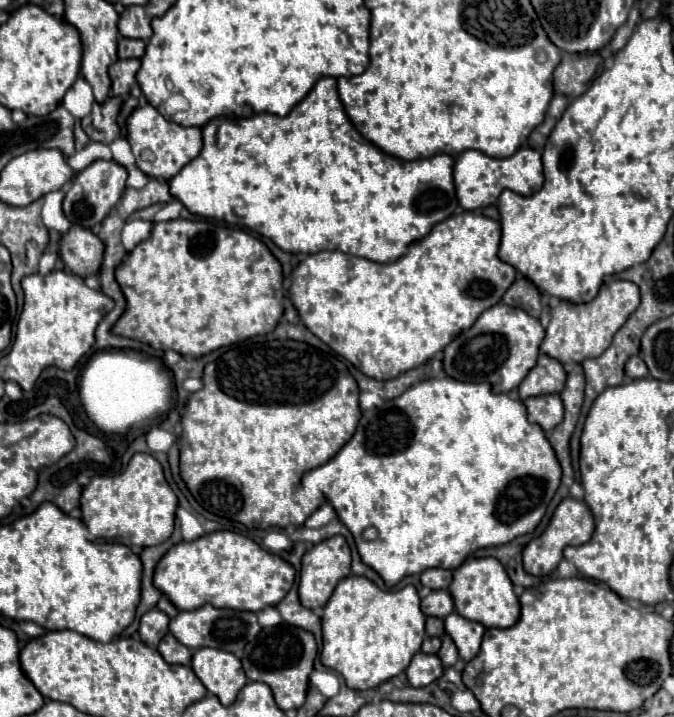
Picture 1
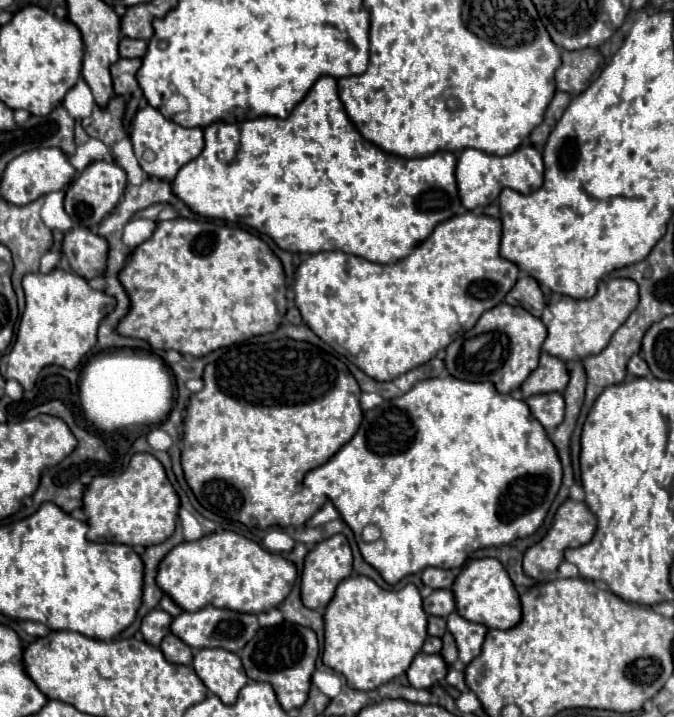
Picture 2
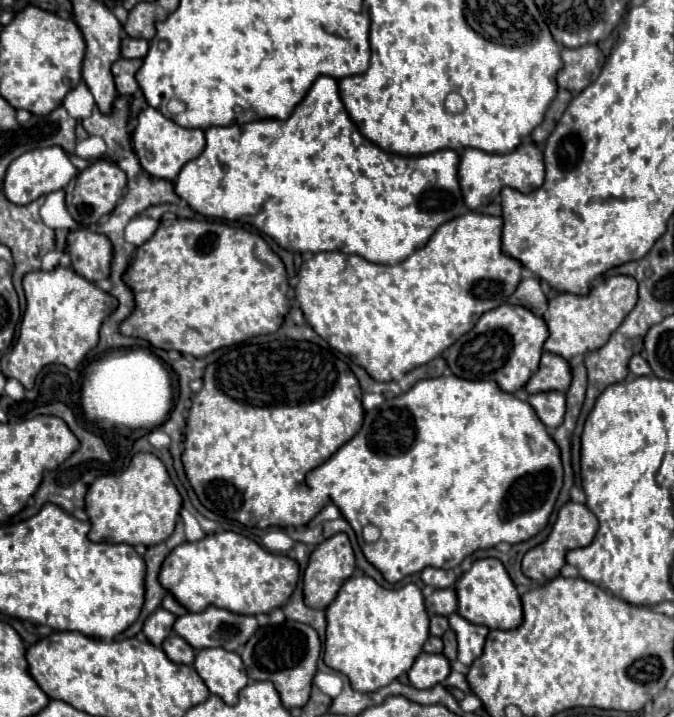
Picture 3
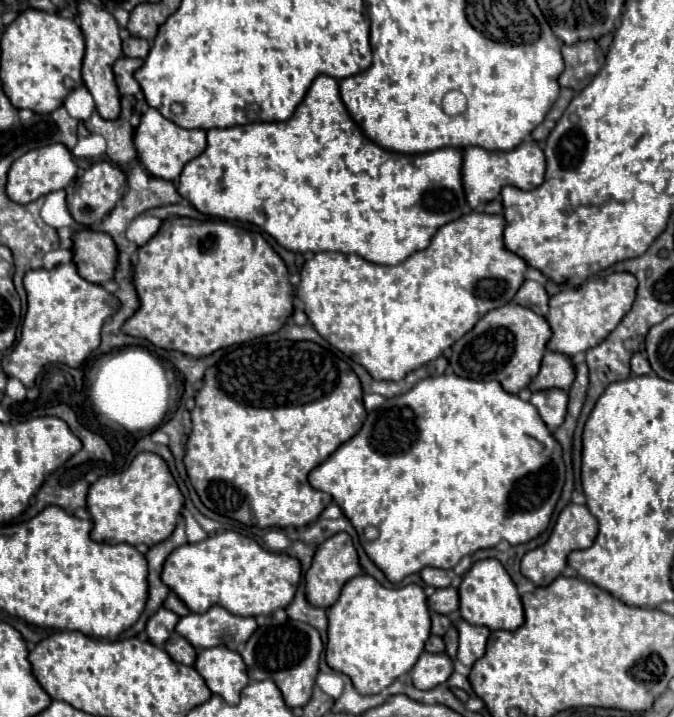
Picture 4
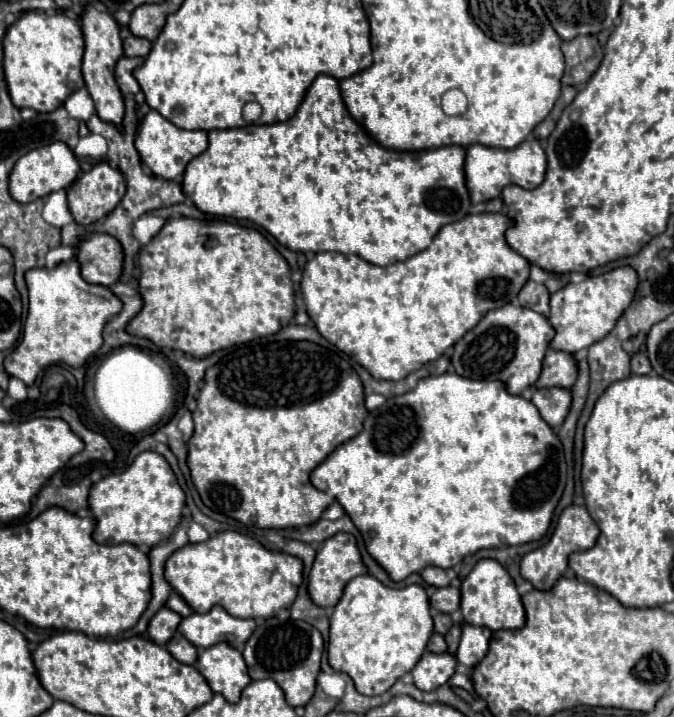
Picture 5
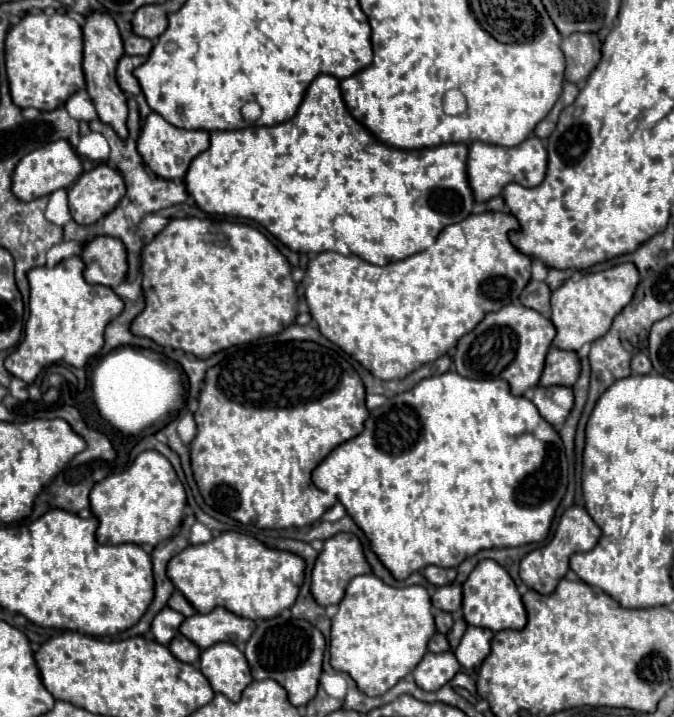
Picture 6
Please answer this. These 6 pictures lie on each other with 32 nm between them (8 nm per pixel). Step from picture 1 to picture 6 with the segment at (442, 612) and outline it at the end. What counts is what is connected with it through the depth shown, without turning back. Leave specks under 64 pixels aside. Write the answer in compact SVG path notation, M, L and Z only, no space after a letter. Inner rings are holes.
M446 584L436 590L432 596L432 606L444 612L458 612L462 608L462 588L458 584Z

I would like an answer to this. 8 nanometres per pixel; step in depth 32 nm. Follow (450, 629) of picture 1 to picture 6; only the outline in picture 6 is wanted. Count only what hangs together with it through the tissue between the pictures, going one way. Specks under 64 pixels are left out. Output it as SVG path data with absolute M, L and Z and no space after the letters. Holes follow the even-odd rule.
M468 626L468 630L462 636L460 646L454 650L454 654L466 670L474 670L490 654L490 642L492 642L492 632L490 630Z

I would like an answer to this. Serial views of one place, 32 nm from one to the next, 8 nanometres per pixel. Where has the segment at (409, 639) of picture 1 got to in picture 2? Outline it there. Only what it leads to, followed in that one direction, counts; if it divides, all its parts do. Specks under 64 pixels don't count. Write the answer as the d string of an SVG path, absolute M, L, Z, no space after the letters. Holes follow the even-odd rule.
M352 574L342 580L324 612L322 662L344 674L354 690L374 690L404 674L428 636L428 616L414 584L400 590L384 590L372 578Z

